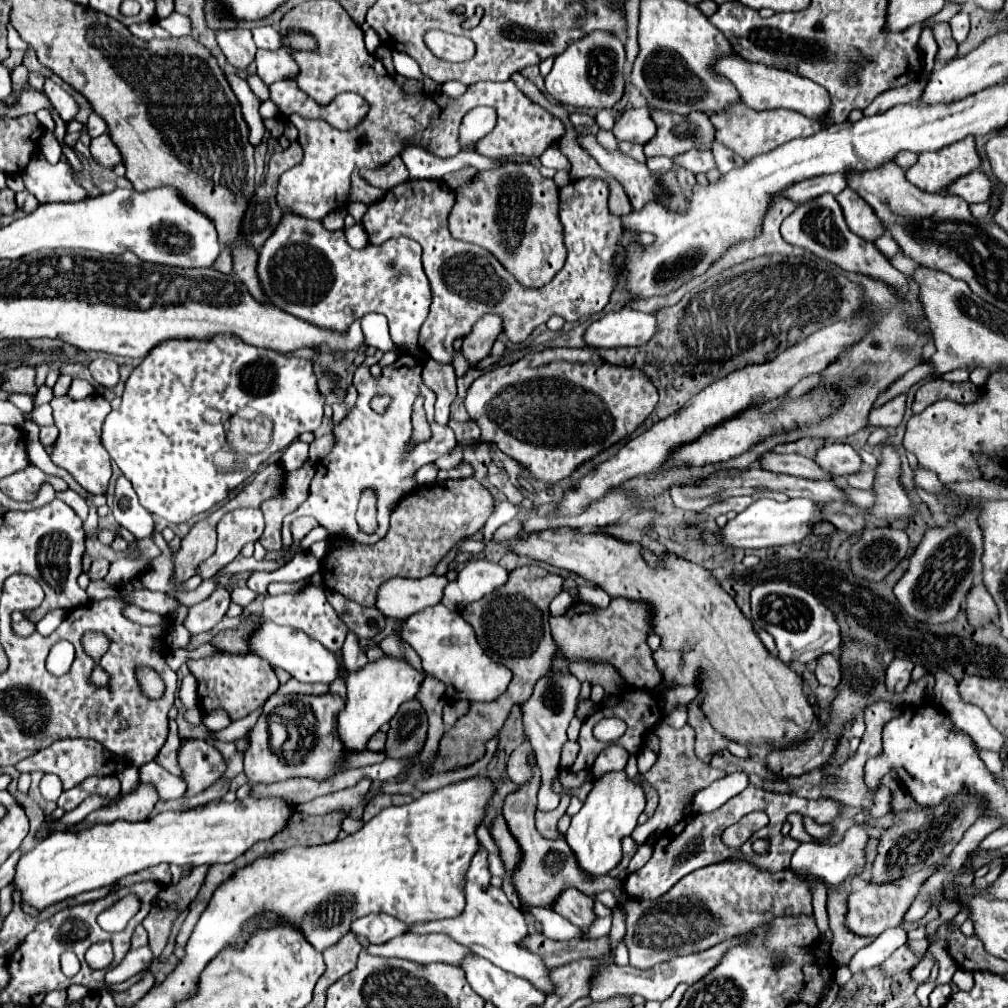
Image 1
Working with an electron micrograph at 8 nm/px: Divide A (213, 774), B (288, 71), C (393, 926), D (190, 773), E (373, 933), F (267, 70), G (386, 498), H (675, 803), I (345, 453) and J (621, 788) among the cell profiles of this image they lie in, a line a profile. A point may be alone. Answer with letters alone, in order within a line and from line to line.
A D
B F
C E
G I
H
J

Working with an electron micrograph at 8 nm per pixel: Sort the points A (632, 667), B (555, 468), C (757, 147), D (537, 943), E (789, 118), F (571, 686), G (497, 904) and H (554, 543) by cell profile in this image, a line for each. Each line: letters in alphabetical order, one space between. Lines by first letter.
A
B
C E
D
F
G
H

